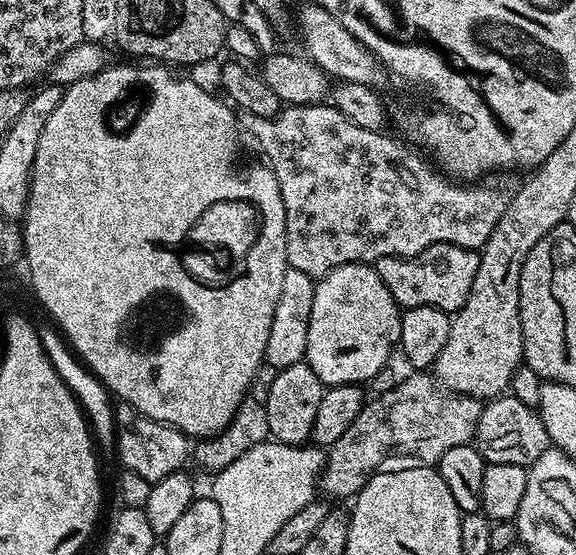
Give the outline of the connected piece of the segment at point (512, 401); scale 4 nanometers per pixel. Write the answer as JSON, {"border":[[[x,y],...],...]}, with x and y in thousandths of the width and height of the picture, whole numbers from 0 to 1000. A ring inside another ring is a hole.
{"border":[[[889,710],[858,715],[840,726],[828,760],[823,805],[832,809],[845,836],[889,836],[915,843],[946,818],[953,795],[934,741],[901,723]]]}

